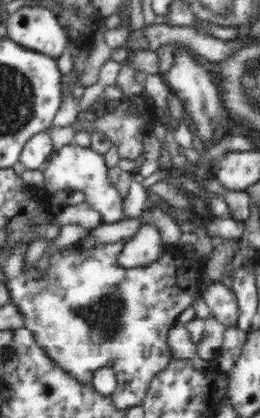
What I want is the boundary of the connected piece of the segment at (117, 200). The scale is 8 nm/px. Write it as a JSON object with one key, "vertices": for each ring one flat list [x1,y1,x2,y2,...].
{"vertices":[[69,144,59,149,50,159,48,165,45,165,44,192,51,195,65,193,76,194,83,192,85,194,85,204,89,205,103,225,117,224,127,218,123,201,115,184,109,178,108,167,105,165,104,156,97,154,90,148,83,148,77,145]]}

